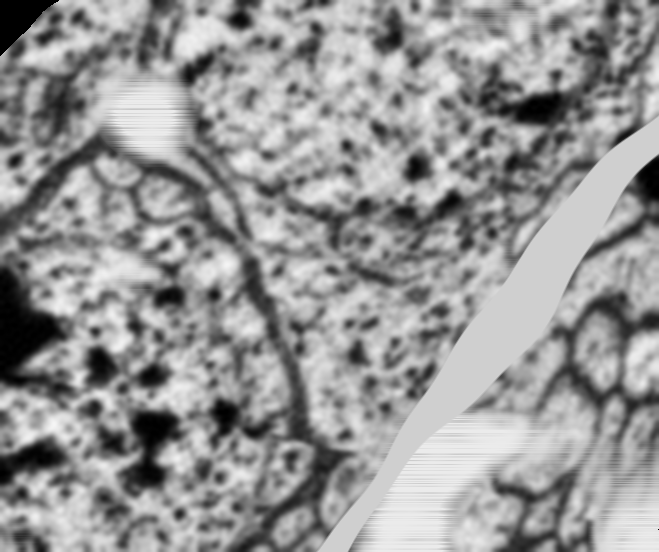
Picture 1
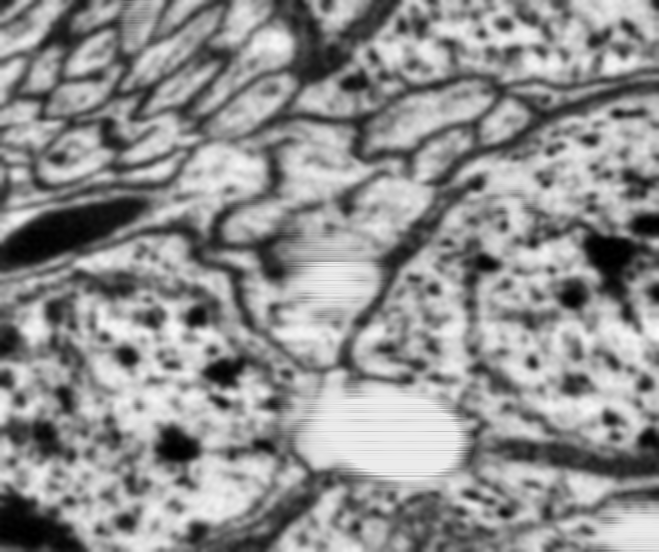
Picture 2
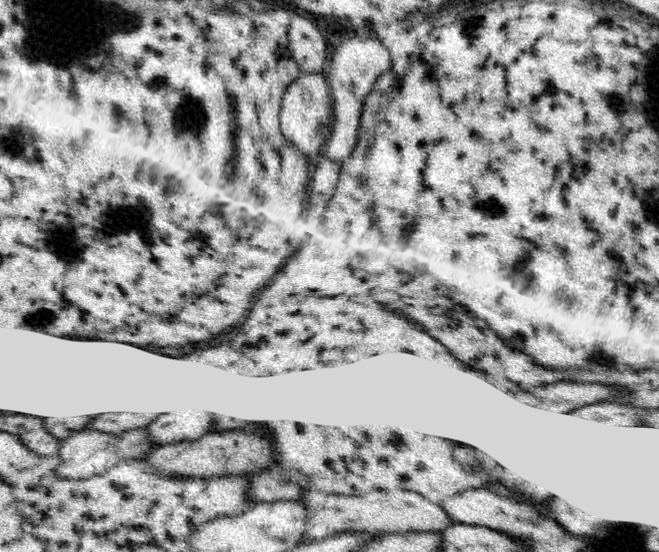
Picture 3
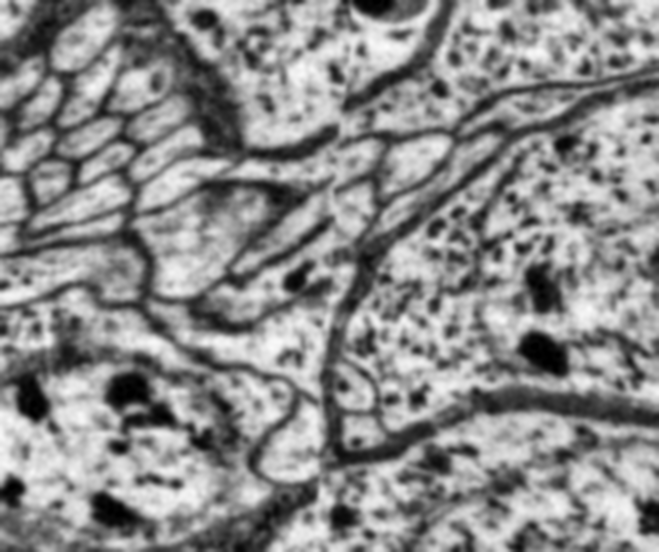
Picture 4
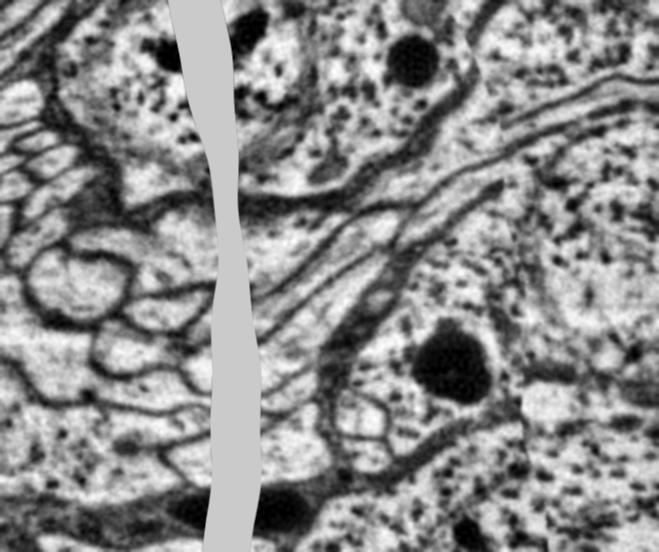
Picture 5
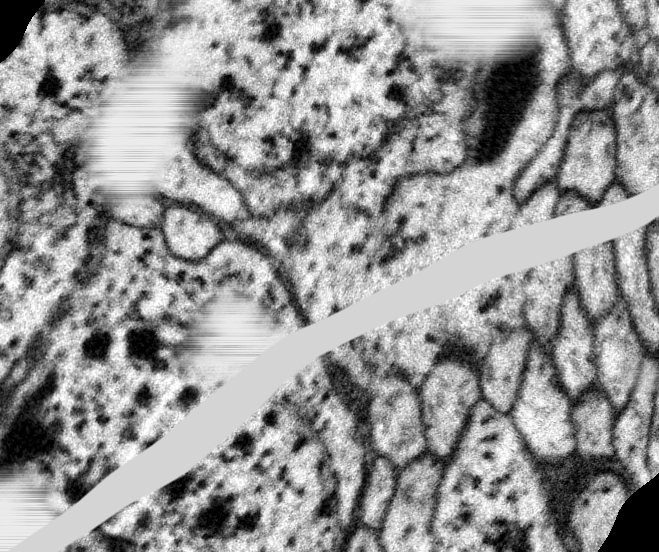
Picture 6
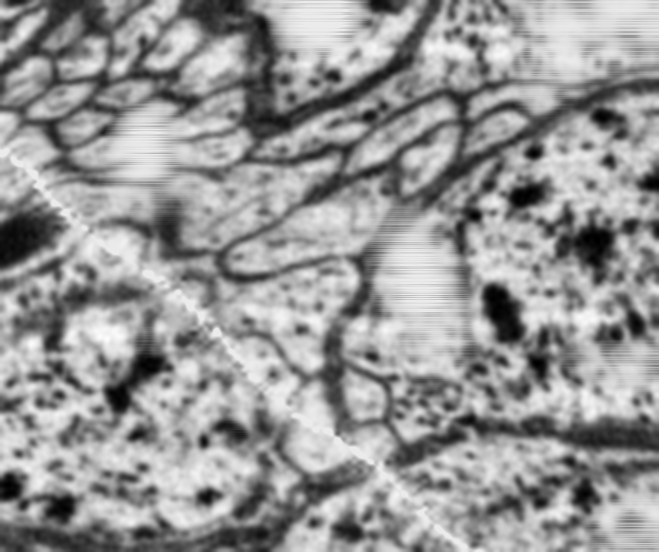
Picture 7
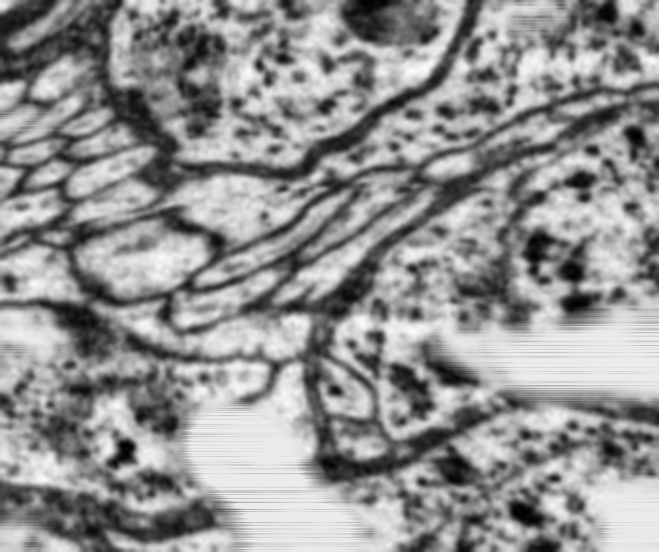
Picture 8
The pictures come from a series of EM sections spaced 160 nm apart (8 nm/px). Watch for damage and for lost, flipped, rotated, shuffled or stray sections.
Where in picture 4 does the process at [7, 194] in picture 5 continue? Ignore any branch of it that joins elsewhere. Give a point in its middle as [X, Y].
[116, 156]

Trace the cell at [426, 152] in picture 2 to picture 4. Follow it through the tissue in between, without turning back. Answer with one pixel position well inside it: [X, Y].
[411, 162]

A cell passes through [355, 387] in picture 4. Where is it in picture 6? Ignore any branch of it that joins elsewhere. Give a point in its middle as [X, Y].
[186, 234]

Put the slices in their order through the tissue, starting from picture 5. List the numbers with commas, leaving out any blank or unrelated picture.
5, 8, 4, 7, 2, 6, 3, 1

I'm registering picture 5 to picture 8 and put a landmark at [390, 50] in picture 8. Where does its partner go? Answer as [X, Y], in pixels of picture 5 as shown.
[415, 47]

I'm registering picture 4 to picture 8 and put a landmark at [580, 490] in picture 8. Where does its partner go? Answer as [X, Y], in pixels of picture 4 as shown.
[580, 492]

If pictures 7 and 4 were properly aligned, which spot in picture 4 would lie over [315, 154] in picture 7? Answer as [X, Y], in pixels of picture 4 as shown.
[322, 161]

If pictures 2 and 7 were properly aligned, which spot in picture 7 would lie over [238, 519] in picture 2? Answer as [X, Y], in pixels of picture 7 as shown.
[237, 533]

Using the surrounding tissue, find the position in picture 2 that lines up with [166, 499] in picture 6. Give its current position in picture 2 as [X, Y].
[605, 304]

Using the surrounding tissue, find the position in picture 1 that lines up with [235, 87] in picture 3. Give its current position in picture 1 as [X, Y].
[117, 250]

